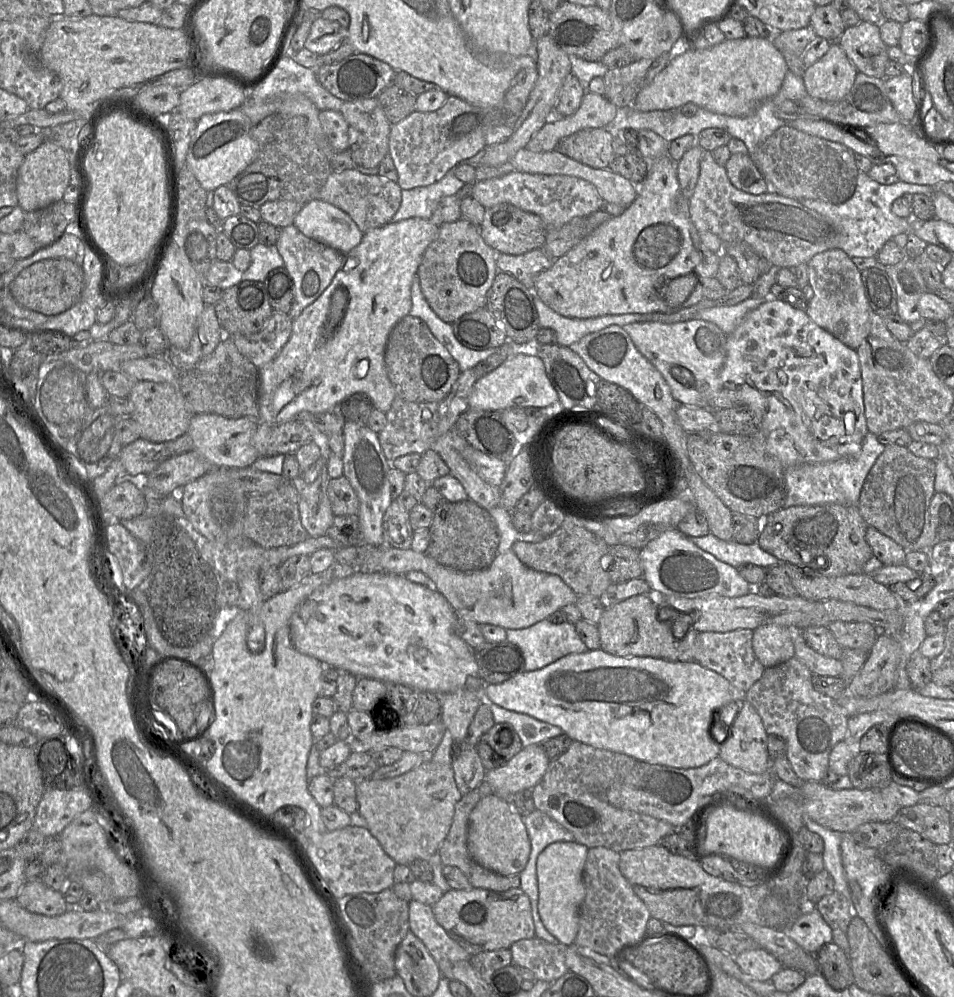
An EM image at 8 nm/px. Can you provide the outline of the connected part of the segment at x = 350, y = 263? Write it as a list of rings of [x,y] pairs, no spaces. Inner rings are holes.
[[[409,218],[398,222],[390,222],[383,227],[370,229],[363,233],[363,238],[359,245],[343,256],[343,267],[338,270],[329,286],[310,305],[293,319],[291,335],[280,351],[280,353],[269,363],[259,368],[259,420],[269,425],[279,425],[293,421],[295,416],[302,411],[313,413],[324,413],[334,411],[336,407],[347,397],[355,393],[364,393],[372,401],[373,407],[384,412],[389,411],[396,392],[393,384],[388,378],[384,362],[385,347],[388,335],[393,326],[404,316],[409,315],[411,310],[411,284],[414,275],[417,273],[423,254],[428,246],[436,239],[438,229],[432,221],[421,218]]]

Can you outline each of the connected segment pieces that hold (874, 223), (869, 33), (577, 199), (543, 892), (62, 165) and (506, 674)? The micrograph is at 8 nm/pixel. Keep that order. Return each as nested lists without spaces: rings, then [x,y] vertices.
[[[788,70],[779,92],[773,98],[764,101],[755,113],[747,117],[732,117],[712,113],[703,108],[699,108],[694,116],[686,117],[679,110],[641,112],[631,106],[617,108],[615,118],[604,129],[611,132],[613,136],[627,129],[636,132],[651,130],[668,142],[684,135],[697,137],[703,130],[708,128],[725,130],[731,137],[741,140],[746,145],[748,154],[766,181],[767,192],[776,192],[784,197],[792,198],[832,221],[839,234],[838,247],[834,249],[843,250],[851,258],[876,257],[878,251],[887,241],[898,234],[910,233],[910,219],[895,215],[891,210],[892,203],[905,194],[915,194],[915,190],[932,191],[934,187],[910,184],[900,180],[891,185],[880,184],[871,179],[867,173],[857,168],[855,153],[851,149],[840,143],[796,130],[776,115],[776,107],[782,101],[799,101],[806,94],[807,91],[802,76],[796,76]]]
[[[860,21],[855,26],[846,27],[837,42],[859,72],[871,77],[885,79],[885,71],[890,58],[888,55],[888,46],[880,36],[879,24]]]
[[[518,171],[497,178],[475,181],[470,196],[484,209],[504,203],[533,213],[541,218],[547,231],[558,229],[573,219],[588,216],[604,206],[596,187],[585,180],[564,175],[540,175]]]
[[[575,841],[554,842],[537,857],[539,914],[548,931],[565,946],[574,945],[579,930],[579,910],[586,895],[583,871],[588,850]]]
[[[44,140],[38,148],[24,156],[18,170],[16,183],[18,206],[24,212],[32,212],[60,201],[69,181],[70,163],[65,150],[54,142]]]
[[[507,640],[485,642],[474,649],[479,676],[488,684],[499,684],[525,672],[520,648]]]

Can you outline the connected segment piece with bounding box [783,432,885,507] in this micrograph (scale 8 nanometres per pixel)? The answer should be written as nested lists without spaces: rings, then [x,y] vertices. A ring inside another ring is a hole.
[[[868,432],[856,457],[842,458],[831,462],[806,463],[785,469],[786,499],[783,507],[839,504],[858,506],[865,479],[885,446]]]

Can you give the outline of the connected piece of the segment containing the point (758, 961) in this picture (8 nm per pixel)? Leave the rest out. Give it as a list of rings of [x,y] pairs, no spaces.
[[[761,947],[744,951],[734,960],[743,972],[759,981],[770,981],[783,968],[776,957]]]

